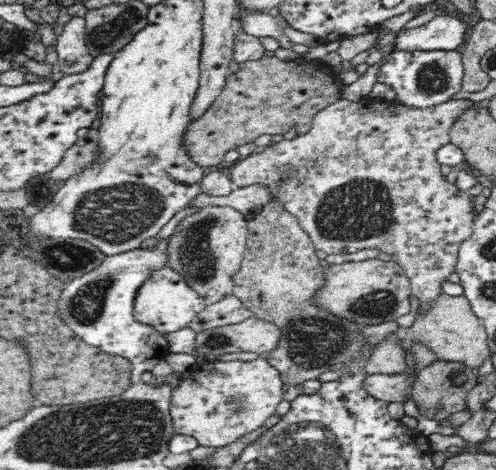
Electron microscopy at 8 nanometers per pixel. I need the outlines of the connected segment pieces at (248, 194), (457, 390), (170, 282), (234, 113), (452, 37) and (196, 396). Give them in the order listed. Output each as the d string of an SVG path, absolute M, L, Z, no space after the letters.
M262 184L243 186L242 188L237 187L234 188L228 196L208 196L208 194L198 194L192 202L190 202L190 206L186 206L186 208L182 208L182 210L187 210L190 208L203 208L209 205L211 206L230 206L235 210L238 210L241 214L244 214L251 218L253 215L261 211L261 209L271 200L271 194L269 193L268 188Z
M438 360L424 370L420 370L413 386L413 400L419 411L432 420L442 420L464 409L468 393L477 385L477 370L463 362Z
M170 267L156 272L138 290L138 296L134 302L134 316L139 324L154 327L156 331L166 335L188 327L194 317L207 305L205 298L196 294L195 290L186 284L184 278Z
M274 55L239 63L237 72L230 73L225 83L226 86L216 100L206 108L200 118L192 120L185 132L185 147L189 155L194 162L207 169L224 166L224 154L228 150L248 144L262 134L283 135L292 128L298 133L306 132L311 127L314 115L340 99L341 90L345 87L340 75L321 60L281 61Z
M441 15L412 30L401 30L395 36L397 50L456 50L466 40L466 22L454 16Z
M258 357L250 362L216 360L196 363L180 374L179 382L172 390L170 414L176 433L170 439L169 452L182 454L194 450L198 445L219 449L236 442L245 434L253 433L276 412L276 406L282 402L284 383L280 372L264 358Z

